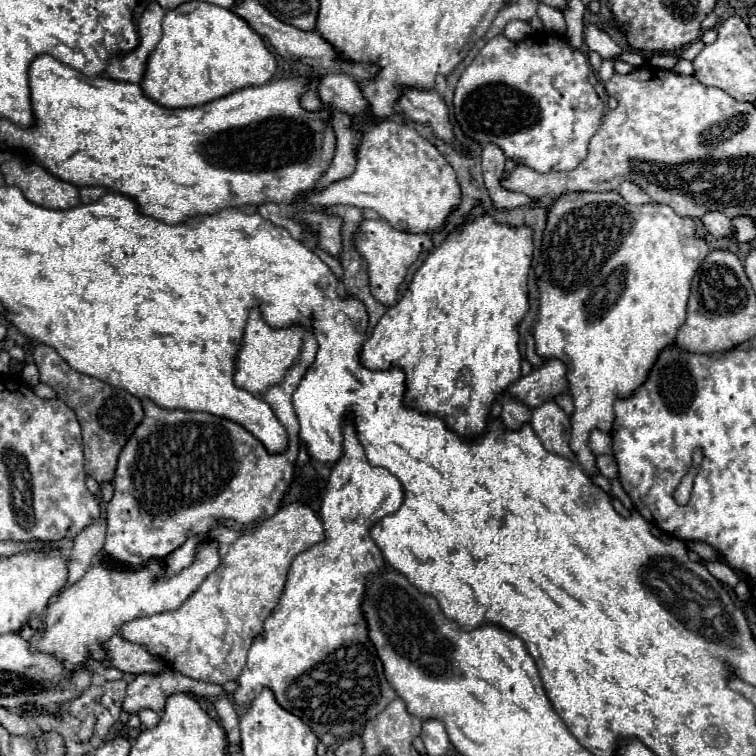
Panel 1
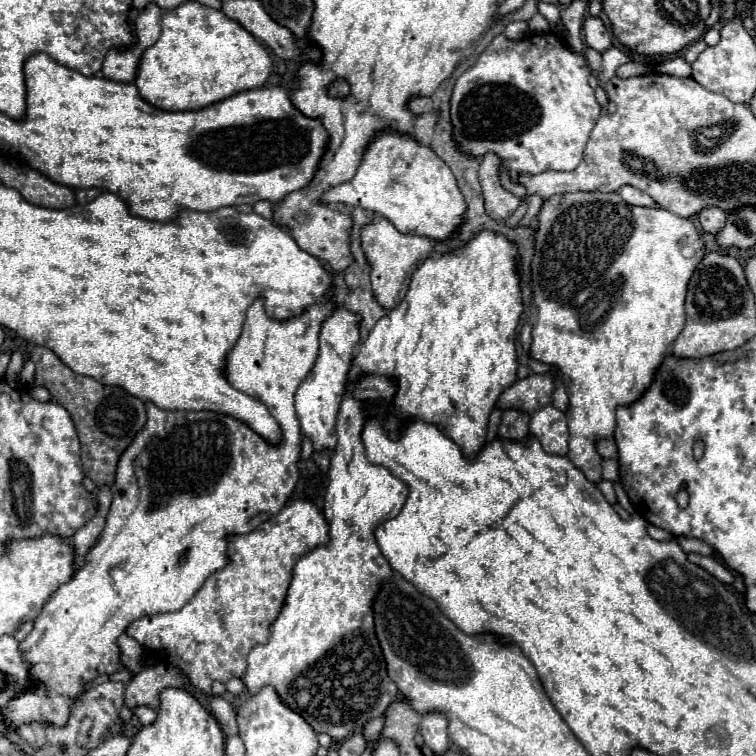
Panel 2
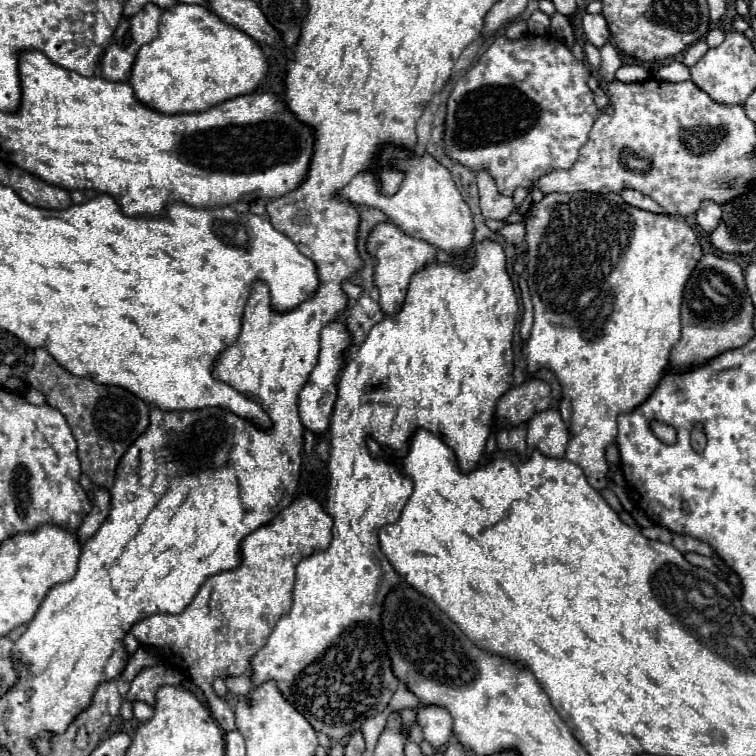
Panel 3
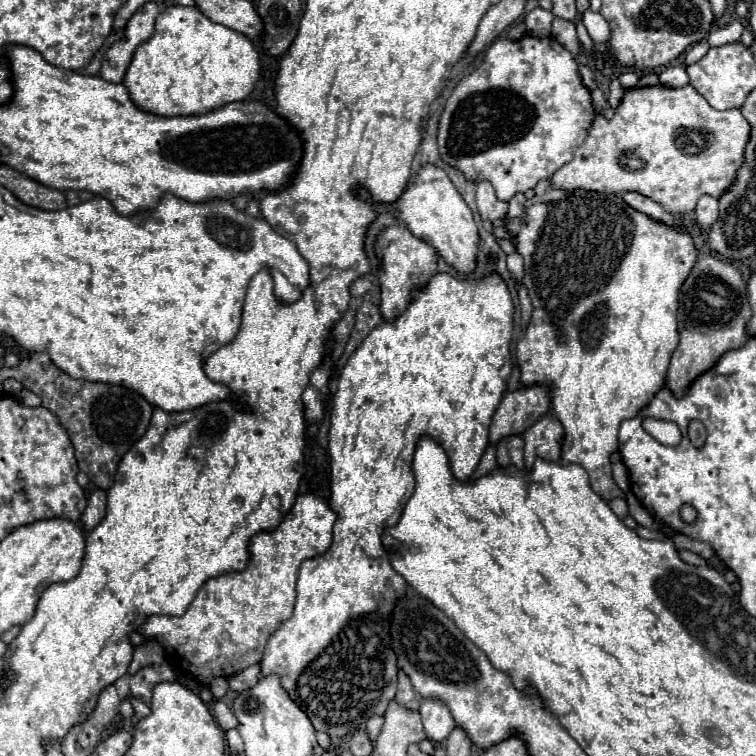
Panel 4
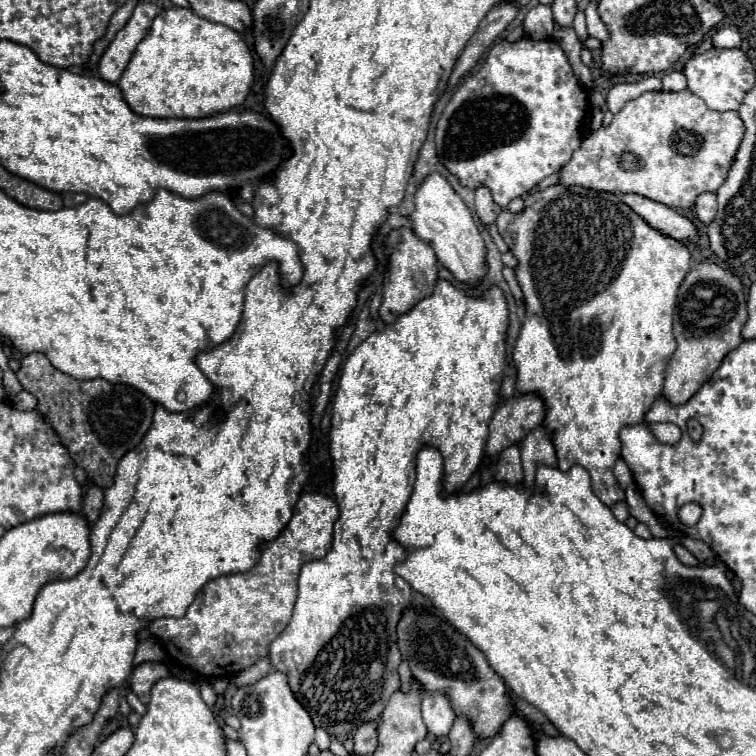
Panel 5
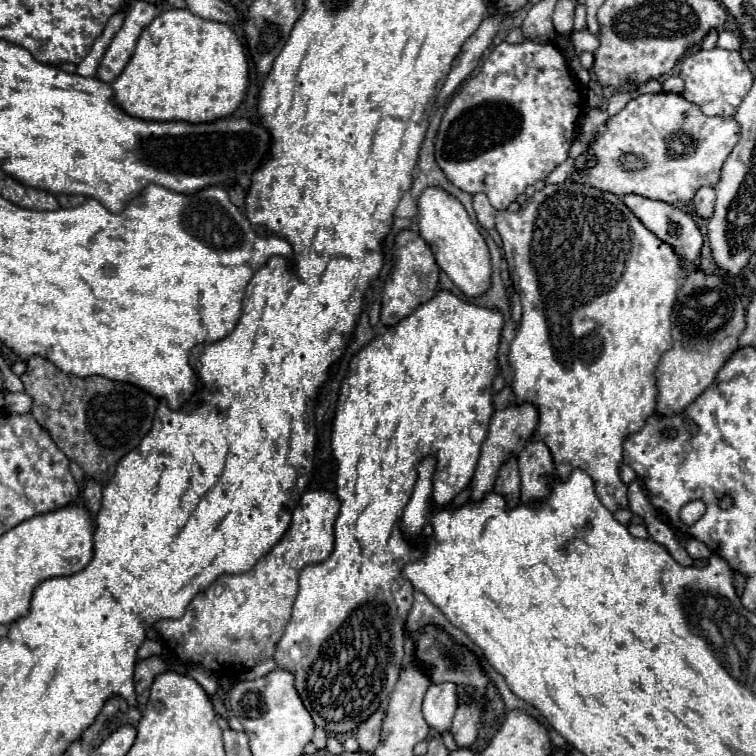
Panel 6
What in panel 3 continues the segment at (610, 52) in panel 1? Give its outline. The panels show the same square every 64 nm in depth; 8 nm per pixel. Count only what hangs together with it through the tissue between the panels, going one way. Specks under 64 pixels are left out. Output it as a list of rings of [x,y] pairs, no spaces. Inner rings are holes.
[[[586,14],[584,20],[582,20],[582,28],[584,28],[584,34],[586,34],[588,42],[594,44],[596,48],[604,46],[610,40],[610,30],[608,30],[608,24],[606,24],[604,16]]]

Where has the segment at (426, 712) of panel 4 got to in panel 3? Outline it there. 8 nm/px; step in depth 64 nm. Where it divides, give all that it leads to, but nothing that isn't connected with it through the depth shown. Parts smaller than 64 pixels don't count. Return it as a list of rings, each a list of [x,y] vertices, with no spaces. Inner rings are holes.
[[[440,706],[418,708],[418,724],[422,726],[424,740],[432,748],[444,748],[452,738],[452,716]]]

